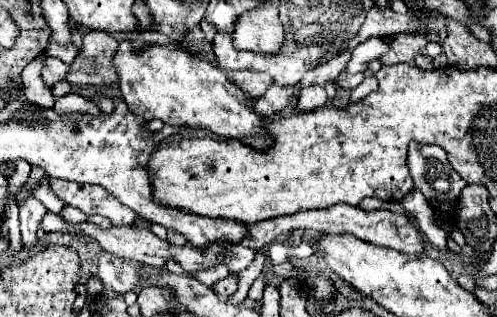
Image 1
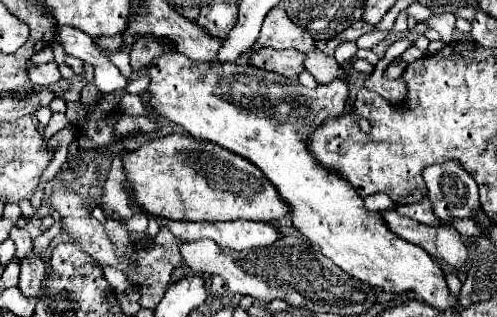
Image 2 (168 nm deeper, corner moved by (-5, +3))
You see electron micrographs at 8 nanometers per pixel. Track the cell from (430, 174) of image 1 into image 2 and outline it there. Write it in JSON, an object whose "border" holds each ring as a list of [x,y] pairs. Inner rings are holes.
{"border":[[[456,160],[426,166],[422,176],[428,188],[426,196],[440,220],[470,218],[476,214],[480,206],[476,180]]]}

